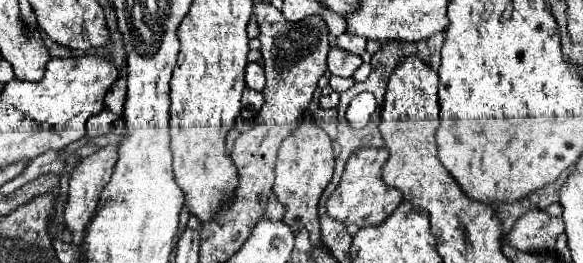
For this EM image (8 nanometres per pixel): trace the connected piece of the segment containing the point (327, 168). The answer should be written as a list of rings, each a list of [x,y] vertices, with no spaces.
[[[304,115],[296,131],[280,145],[278,161],[276,161],[276,181],[272,191],[286,207],[286,213],[284,213],[286,225],[292,229],[304,227],[314,245],[322,245],[322,233],[318,223],[318,201],[322,191],[330,183],[332,173],[334,173],[332,141],[320,127],[312,123],[308,115]]]

